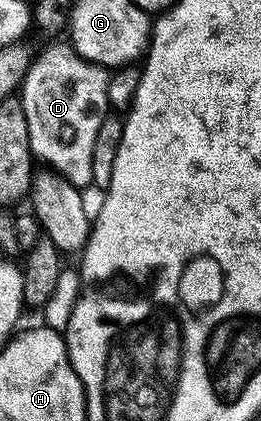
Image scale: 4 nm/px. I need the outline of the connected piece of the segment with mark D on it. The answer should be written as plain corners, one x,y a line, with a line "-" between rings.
72,46
49,47
37,60
28,64
24,80
19,88
19,98
23,113
27,113
27,133
31,137
31,149
34,160
46,163
46,168
62,175
72,187
88,188
92,184
91,153
95,150
95,136
99,134
99,125
110,114
107,101
107,81
110,72
95,63
89,63
78,55

